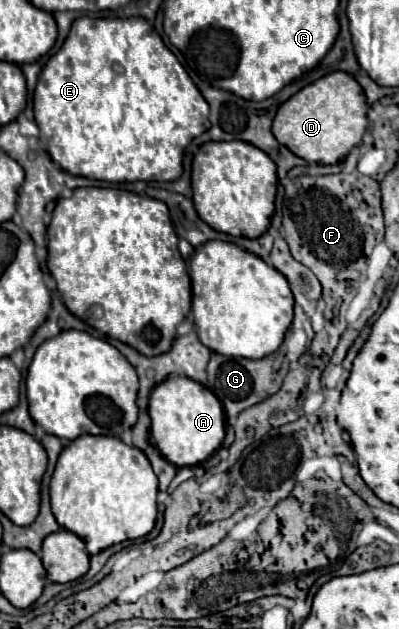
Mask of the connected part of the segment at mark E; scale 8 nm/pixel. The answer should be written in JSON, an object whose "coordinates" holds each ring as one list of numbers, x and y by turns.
{"coordinates":[[80,17,72,23,72,29,64,41,64,45,48,59,46,67,42,69,40,81,34,91,34,117,40,127,40,139,46,143,46,149,54,163,58,163,64,171,88,179,108,181,108,183,124,183,124,181,174,181,182,175,182,155,188,143,204,133,208,129,208,103,200,95,198,87,192,83,186,69,180,65,180,61,174,57,174,53,164,45,162,37,154,31,150,23,146,23,144,17]]}

